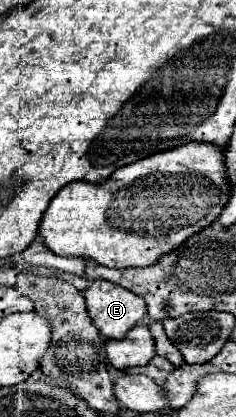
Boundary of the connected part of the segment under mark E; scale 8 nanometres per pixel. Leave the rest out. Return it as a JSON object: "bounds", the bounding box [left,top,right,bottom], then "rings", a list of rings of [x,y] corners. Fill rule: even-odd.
{"bounds":[84,280,146,338],"rings":[[[108,280],[90,282],[84,298],[88,314],[92,314],[96,328],[106,338],[124,338],[124,334],[146,314],[144,298]]]}

